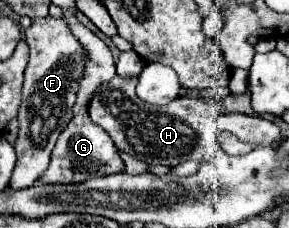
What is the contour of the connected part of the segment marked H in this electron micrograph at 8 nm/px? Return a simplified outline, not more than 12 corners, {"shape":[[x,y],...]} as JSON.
{"shape":[[115,75],[89,117],[145,163],[201,161],[201,121],[253,115],[249,93],[155,107]]}

